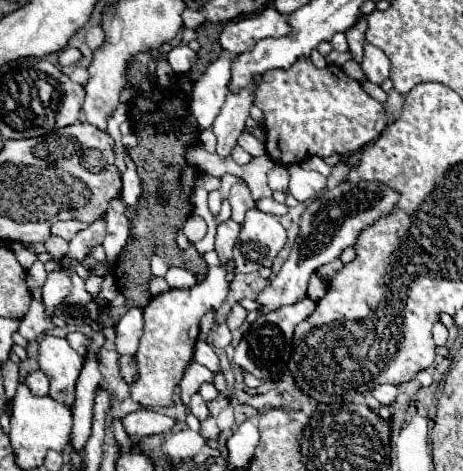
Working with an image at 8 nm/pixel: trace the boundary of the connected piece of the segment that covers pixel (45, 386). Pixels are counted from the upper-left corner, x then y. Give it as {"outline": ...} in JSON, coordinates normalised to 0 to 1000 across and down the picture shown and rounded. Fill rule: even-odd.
{"outline":[[[76,786],[67,790],[58,803],[54,803],[54,820],[67,828],[71,841],[97,841],[106,832],[106,811],[97,807],[97,794],[89,786]]]}

